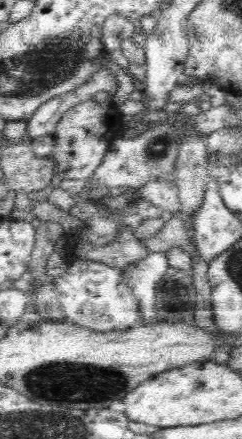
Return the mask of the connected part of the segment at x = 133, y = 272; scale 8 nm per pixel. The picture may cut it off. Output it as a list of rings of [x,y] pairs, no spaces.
[[[169,251],[151,252],[147,259],[141,263],[127,267],[125,273],[133,280],[135,288],[133,292],[141,298],[144,312],[141,313],[142,323],[156,321],[154,313],[155,290],[162,277],[171,268],[169,263]]]

